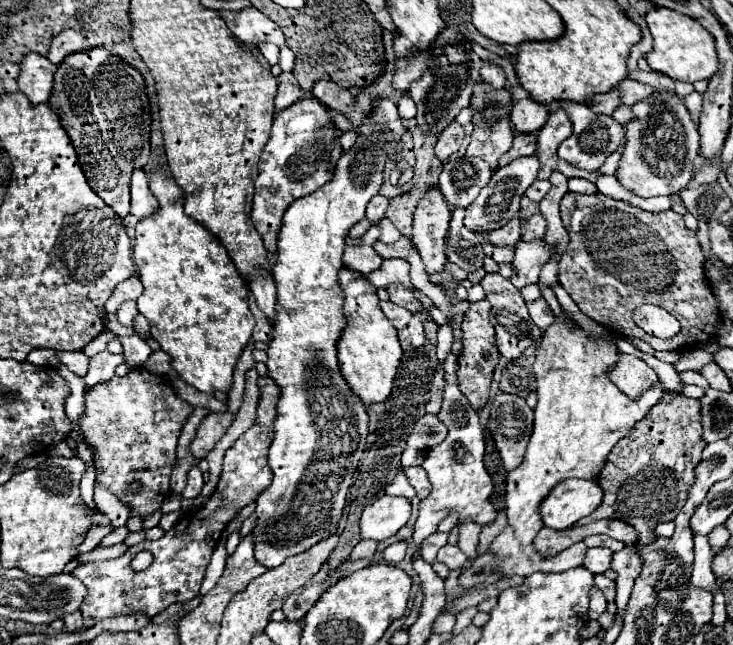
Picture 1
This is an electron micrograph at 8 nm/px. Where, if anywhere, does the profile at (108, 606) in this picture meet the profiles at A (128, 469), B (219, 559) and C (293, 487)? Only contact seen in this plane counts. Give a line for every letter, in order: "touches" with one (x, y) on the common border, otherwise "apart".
A: apart
B: touches (207, 566)
C: touches (273, 435)

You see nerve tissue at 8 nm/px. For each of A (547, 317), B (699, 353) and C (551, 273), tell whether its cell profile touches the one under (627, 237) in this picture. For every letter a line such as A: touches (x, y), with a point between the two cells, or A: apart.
A: apart
B: touches (692, 346)
C: touches (557, 273)

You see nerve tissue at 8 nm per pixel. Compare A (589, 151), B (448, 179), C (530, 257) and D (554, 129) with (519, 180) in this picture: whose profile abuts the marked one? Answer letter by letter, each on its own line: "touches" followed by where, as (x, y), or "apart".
A: apart
B: touches (479, 191)
C: apart
D: touches (539, 164)

